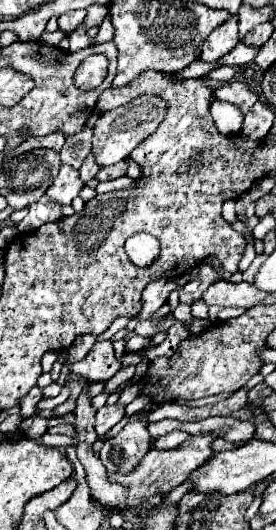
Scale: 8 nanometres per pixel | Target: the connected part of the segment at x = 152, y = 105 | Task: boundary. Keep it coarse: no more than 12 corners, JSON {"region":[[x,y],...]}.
{"region":[[142,94],[100,114],[96,162],[126,160],[166,116],[168,102]]}

